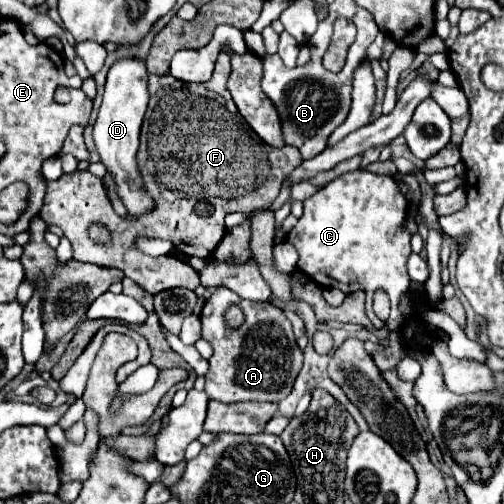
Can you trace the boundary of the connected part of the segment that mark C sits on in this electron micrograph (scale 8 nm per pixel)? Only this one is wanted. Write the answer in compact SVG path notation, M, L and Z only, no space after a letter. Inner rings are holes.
M357 169L351 173L345 173L319 189L313 197L309 197L303 205L303 215L297 221L295 229L289 233L289 245L293 245L299 253L297 271L311 277L315 283L325 287L341 289L343 293L353 291L365 291L369 301L369 321L375 329L387 327L389 331L399 331L403 327L403 313L399 313L399 301L403 299L403 293L409 291L409 273L407 273L407 259L411 255L409 239L411 235L401 229L401 223L407 215L407 199L399 191L397 183L389 175L375 175L365 169ZM377 289L383 289L391 299L391 315L387 321L381 321L373 313L373 293Z

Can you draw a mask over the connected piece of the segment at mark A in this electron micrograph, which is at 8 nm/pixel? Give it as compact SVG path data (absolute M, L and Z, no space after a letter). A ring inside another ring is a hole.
M219 287L215 289L215 295L211 295L205 301L205 307L201 311L201 325L201 337L209 341L213 347L213 355L209 359L209 371L205 375L207 377L205 391L209 399L221 403L237 403L237 401L277 403L291 393L293 381L303 365L303 355L293 337L291 321L285 317L283 309L275 307L273 303L239 299L239 295L233 293L231 289ZM231 305L241 307L245 315L243 325L237 329L231 329L221 323L221 311L225 311Z

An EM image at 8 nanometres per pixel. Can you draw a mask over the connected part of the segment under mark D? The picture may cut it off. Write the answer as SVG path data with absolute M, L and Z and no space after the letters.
M135 57L119 59L111 65L107 73L103 103L99 107L97 121L93 125L93 139L101 155L101 163L115 177L119 197L123 199L127 211L135 217L143 215L145 211L153 207L153 199L143 189L143 181L141 181L137 161L135 161L135 153L139 147L139 129L143 123L143 115L147 111L147 101L149 101L149 91L147 91L145 61L135 59Z

